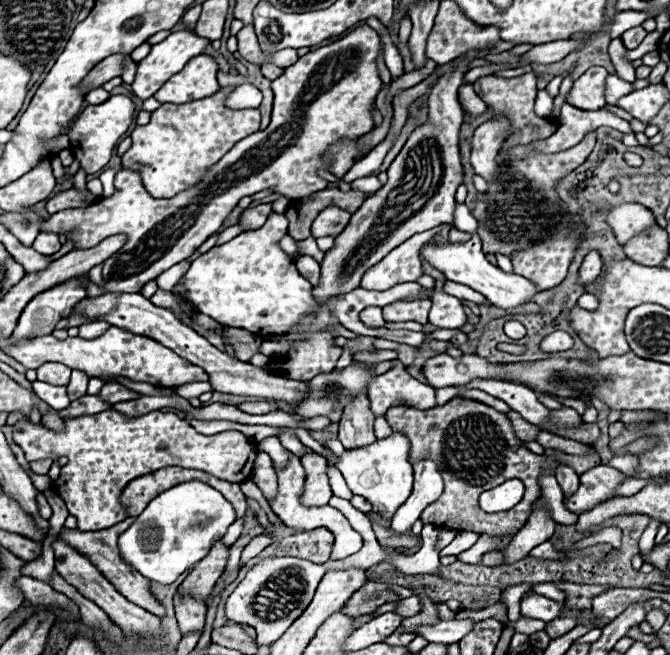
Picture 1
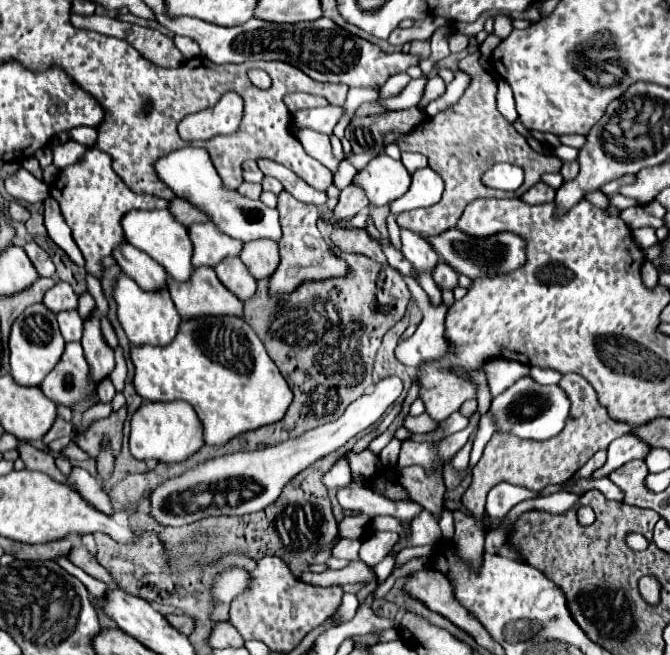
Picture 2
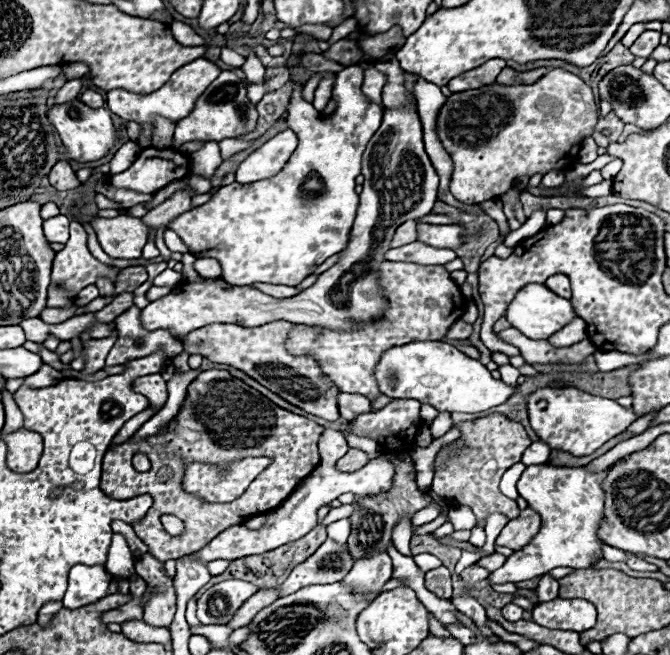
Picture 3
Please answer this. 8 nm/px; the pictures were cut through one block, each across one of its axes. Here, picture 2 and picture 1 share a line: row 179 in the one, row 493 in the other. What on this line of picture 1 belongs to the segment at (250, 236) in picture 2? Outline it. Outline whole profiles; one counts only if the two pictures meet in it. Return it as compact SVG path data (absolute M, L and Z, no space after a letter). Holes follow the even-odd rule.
M200 480L182 482L152 498L146 510L136 516L134 524L120 534L120 556L148 580L172 584L210 552L234 520L236 514L232 504L228 504L228 500L224 500L212 486Z

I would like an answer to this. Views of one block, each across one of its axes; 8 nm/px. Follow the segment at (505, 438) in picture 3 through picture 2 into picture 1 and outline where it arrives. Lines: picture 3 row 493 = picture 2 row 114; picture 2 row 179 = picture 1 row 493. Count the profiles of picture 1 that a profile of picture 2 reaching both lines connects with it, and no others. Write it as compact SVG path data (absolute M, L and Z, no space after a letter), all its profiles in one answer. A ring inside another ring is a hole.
M452 398L448 404L436 406L428 412L416 412L416 408L396 406L386 412L386 420L392 432L402 432L408 438L410 442L408 460L412 464L422 458L428 458L436 462L440 472L444 474L442 496L422 512L420 520L424 524L434 524L440 528L470 530L476 534L504 534L504 540L498 546L498 550L502 550L510 542L510 538L518 532L518 528L526 524L530 516L530 506L540 496L538 480L542 470L556 472L560 464L566 464L566 466L572 466L572 470L580 476L592 466L600 464L600 456L596 452L588 456L568 456L560 450L554 450L554 456L546 456L546 454L538 456L530 452L528 448L522 446L510 420L504 414L496 412L494 408L488 408L486 404L478 404L476 400ZM512 478L520 478L526 486L526 494L518 502L518 506L504 512L494 512L494 514L480 510L478 496Z

